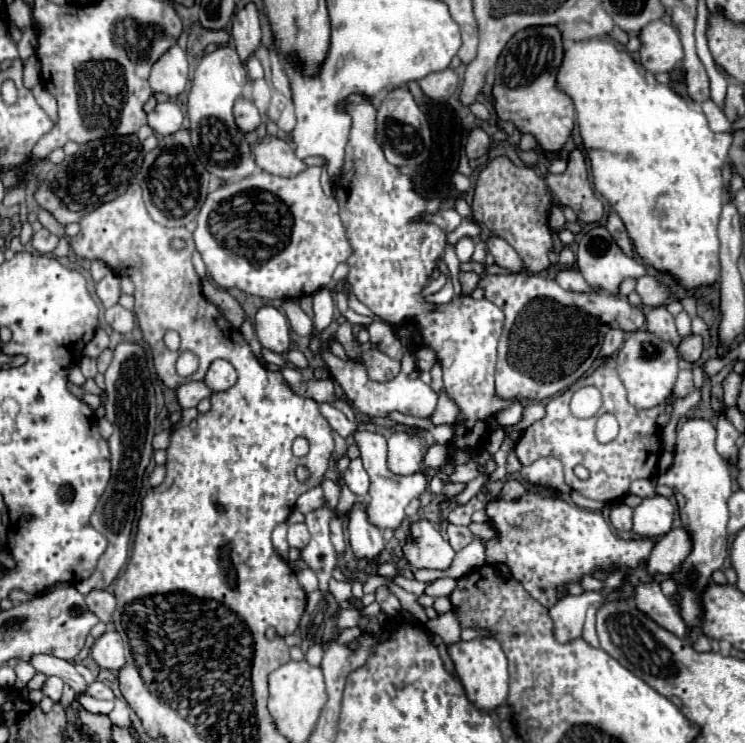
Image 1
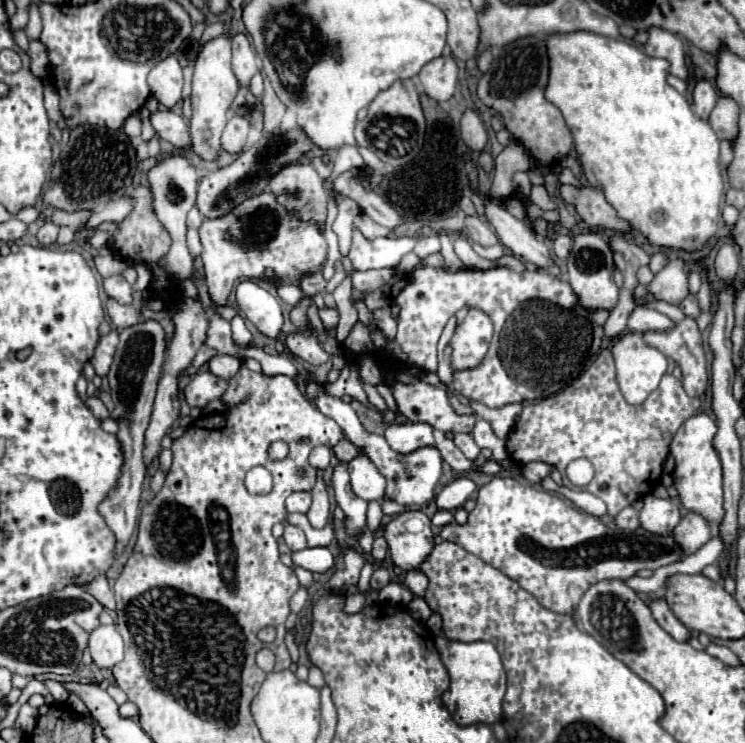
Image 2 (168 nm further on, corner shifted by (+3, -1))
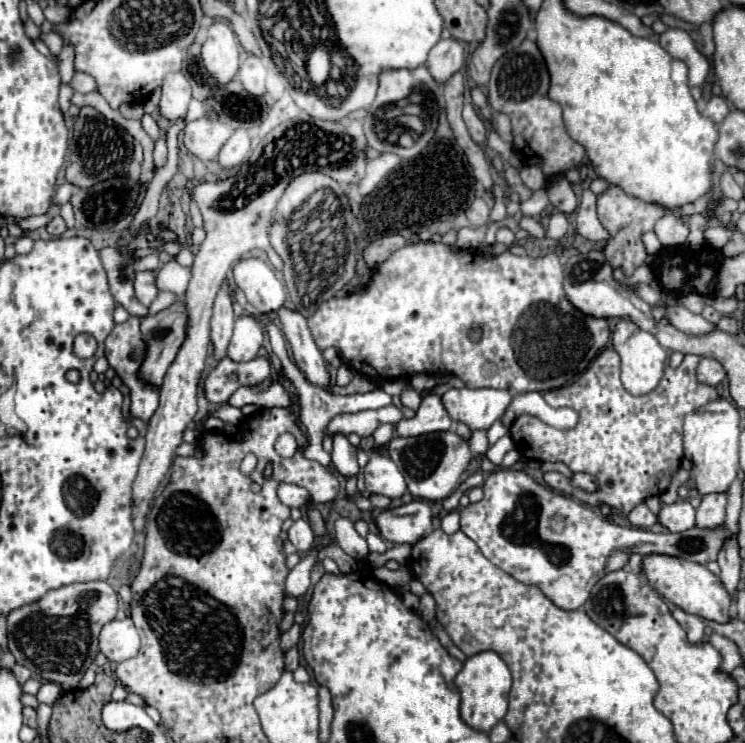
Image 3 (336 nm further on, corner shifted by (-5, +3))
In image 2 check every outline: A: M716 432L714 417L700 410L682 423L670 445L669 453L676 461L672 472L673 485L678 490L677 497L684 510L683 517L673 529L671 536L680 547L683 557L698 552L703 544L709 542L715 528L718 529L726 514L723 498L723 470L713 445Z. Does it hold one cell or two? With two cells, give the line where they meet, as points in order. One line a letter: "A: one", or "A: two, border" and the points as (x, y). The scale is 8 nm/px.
A: two, border (684, 512), (694, 511), (699, 513), (714, 528)

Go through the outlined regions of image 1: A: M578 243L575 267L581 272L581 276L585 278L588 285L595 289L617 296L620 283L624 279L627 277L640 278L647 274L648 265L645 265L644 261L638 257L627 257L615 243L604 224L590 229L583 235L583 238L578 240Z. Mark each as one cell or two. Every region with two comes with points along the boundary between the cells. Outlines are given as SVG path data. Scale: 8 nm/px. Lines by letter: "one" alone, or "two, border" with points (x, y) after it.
A: one

